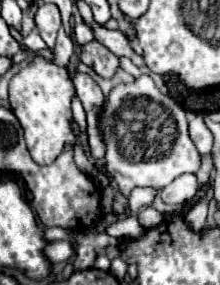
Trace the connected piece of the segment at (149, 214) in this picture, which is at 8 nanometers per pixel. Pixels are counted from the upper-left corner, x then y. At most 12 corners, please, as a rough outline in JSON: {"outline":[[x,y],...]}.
{"outline":[[150,205],[138,213],[142,227],[152,229],[164,221]]}

